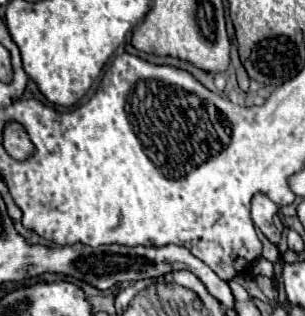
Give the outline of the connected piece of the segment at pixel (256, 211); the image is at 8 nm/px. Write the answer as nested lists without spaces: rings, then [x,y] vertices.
[[[255,195],[253,197],[253,207],[251,207],[251,217],[255,227],[271,241],[271,243],[279,243],[281,233],[277,231],[277,227],[273,225],[273,215],[277,213],[277,205],[273,201],[269,201],[265,195]]]

